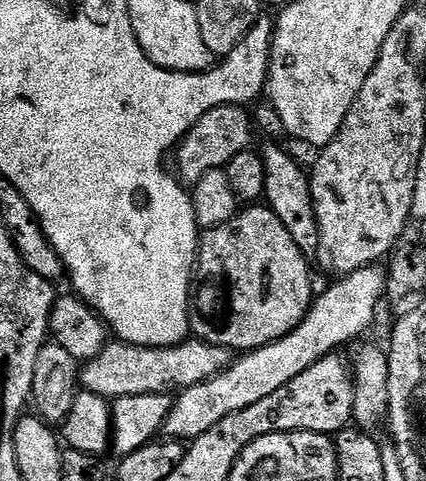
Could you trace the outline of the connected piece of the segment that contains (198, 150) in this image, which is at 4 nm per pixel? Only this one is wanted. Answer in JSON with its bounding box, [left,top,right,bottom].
[173,105,253,185]

